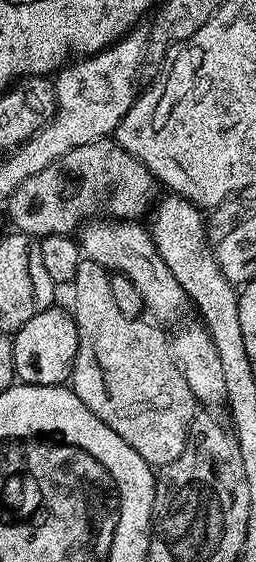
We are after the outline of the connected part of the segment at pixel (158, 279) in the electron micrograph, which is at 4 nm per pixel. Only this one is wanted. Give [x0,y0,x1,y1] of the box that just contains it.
[79,218,187,325]

